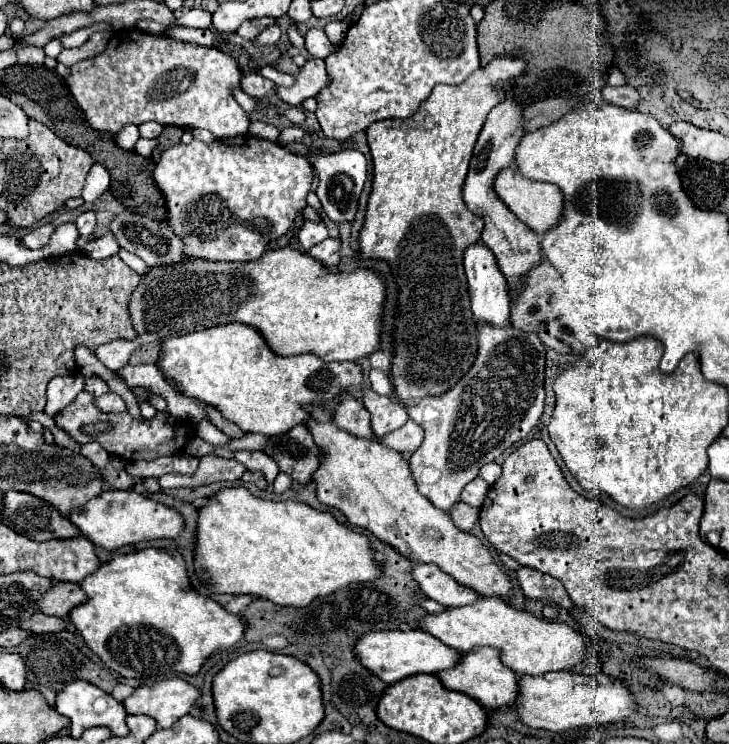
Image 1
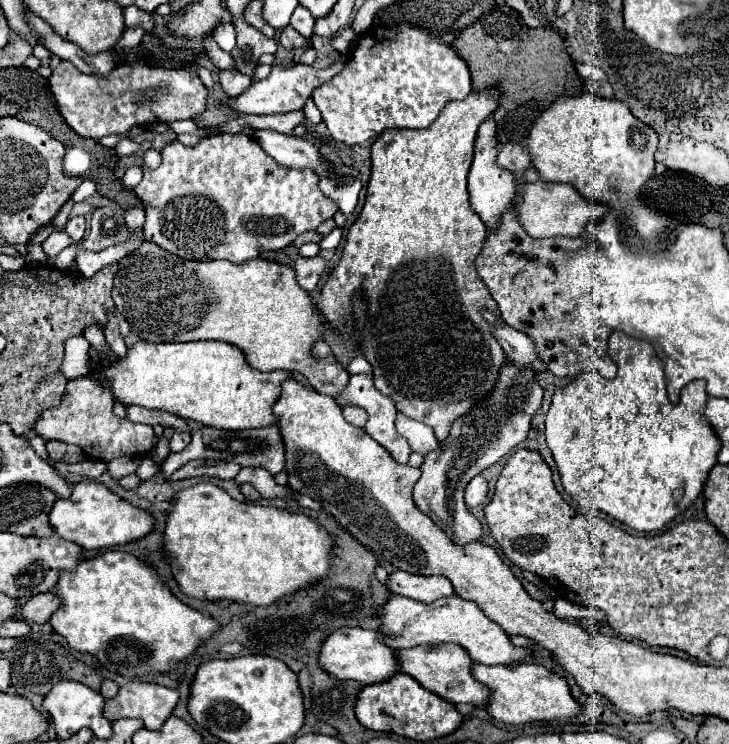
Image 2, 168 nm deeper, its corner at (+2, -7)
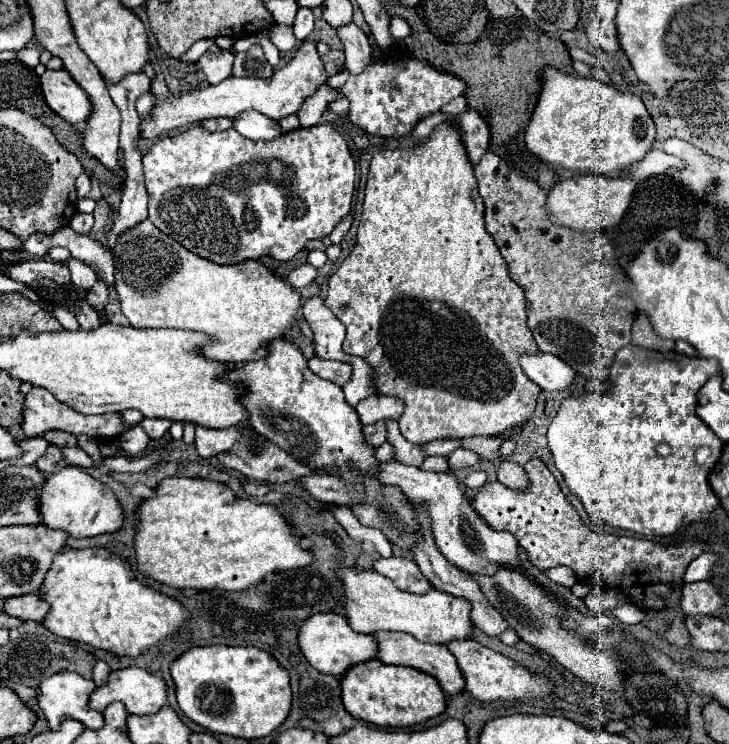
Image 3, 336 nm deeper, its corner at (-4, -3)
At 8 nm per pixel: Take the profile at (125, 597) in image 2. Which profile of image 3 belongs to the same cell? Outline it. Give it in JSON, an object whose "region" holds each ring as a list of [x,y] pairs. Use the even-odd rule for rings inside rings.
{"region":[[[62,549],[56,553],[38,597],[50,603],[50,611],[42,621],[46,629],[114,655],[142,655],[188,619],[176,599],[138,583],[130,577],[128,563],[106,549]]]}

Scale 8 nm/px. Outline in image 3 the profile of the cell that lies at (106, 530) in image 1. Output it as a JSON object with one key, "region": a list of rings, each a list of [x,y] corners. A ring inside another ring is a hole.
{"region":[[[66,465],[56,473],[46,473],[38,497],[40,521],[52,529],[62,529],[72,537],[96,537],[122,527],[122,507],[110,487],[76,465]]]}

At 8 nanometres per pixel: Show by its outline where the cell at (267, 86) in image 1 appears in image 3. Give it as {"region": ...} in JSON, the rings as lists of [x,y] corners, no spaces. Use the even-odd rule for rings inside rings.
{"region":[[[212,45],[196,61],[196,69],[200,73],[204,73],[204,77],[208,79],[210,85],[216,85],[216,83],[220,83],[232,75],[232,61],[234,61],[232,51],[224,51],[224,49]]]}

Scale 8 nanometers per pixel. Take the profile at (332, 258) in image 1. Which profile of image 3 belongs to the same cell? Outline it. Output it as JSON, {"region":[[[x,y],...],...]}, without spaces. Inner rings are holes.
{"region":[[[304,263],[304,265],[300,265],[298,269],[294,269],[294,271],[286,277],[286,283],[288,283],[290,287],[294,287],[294,289],[300,289],[300,287],[308,285],[308,283],[316,277],[316,273],[318,273],[318,271],[316,271],[312,265]]]}

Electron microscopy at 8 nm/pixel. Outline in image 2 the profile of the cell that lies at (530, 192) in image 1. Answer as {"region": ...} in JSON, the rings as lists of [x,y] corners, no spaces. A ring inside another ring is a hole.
{"region":[[[524,183],[516,197],[516,211],[520,215],[520,225],[530,237],[580,237],[586,227],[604,215],[604,205],[588,203],[572,185],[568,183]]]}

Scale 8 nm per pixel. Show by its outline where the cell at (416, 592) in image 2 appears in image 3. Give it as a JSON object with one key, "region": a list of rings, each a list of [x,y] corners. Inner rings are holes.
{"region":[[[378,557],[374,559],[374,571],[394,581],[394,585],[408,593],[426,593],[430,591],[430,583],[422,577],[414,559],[408,557]]]}

